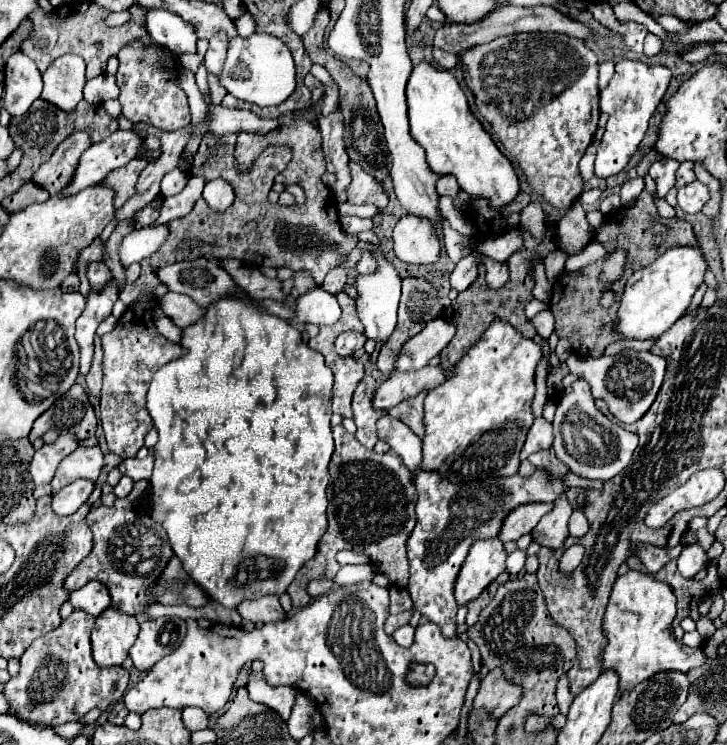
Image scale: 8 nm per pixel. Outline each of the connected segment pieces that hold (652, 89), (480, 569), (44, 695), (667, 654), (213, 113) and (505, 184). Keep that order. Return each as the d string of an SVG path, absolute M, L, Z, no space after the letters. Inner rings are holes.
M620 60L616 64L616 72L612 80L600 92L600 110L608 112L610 118L608 118L606 132L602 136L602 142L598 146L598 156L594 162L594 174L598 178L610 178L624 170L624 166L636 152L638 144L642 142L648 128L648 120L656 112L656 106L660 104L670 84L670 78L672 78L672 72L662 64L648 66L636 60Z
M498 538L476 540L472 544L456 578L454 594L458 606L468 606L476 600L482 590L506 570L506 552Z
M74 610L60 628L56 628L48 636L34 640L28 646L28 650L20 658L20 674L16 678L10 678L4 692L18 718L58 726L80 720L80 716L84 716L92 708L104 712L124 696L128 686L128 670L124 666L100 668L92 660L92 628L94 618L84 610Z
M630 570L620 576L612 588L610 602L604 614L604 636L606 646L600 652L602 670L614 670L620 678L620 694L632 690L636 684L652 678L658 672L676 670L688 672L704 664L704 652L700 648L688 648L673 634L673 620L677 613L677 599L672 590L654 580L652 574L640 574ZM652 584L652 586L650 586Z
M208 104L208 108L210 108L210 132L214 134L214 136L224 136L224 134L240 134L240 132L250 132L250 134L260 134L260 136L264 136L264 134L268 134L268 132L272 132L272 130L278 130L280 128L280 122L278 120L268 120L268 118L258 118L254 112L250 112L250 110L228 110L228 108L212 108L210 104Z
M420 62L408 80L408 116L412 138L424 148L430 170L438 176L456 176L460 190L472 200L488 200L490 206L500 208L510 204L520 192L520 178L512 162L496 148L490 134L472 116L468 100L458 80L448 72Z

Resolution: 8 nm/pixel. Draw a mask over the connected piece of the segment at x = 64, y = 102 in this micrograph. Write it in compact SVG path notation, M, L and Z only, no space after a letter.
M64 54L56 58L42 74L44 90L40 98L64 112L74 110L82 100L82 88L86 84L84 68L84 60L76 54Z

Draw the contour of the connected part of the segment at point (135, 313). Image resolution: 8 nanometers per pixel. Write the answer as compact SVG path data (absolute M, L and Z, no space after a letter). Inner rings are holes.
M142 296L126 308L118 326L102 336L104 350L104 386L100 392L100 420L110 452L120 458L132 458L144 446L144 436L152 428L152 418L146 410L148 384L158 368L184 354L180 344L168 342L154 326L154 298Z

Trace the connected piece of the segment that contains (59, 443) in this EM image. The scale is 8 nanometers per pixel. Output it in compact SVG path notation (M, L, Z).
M60 432L60 436L52 444L44 444L40 450L36 450L34 460L30 464L30 474L36 484L48 484L54 474L58 464L72 454L80 446L80 440L68 432Z

